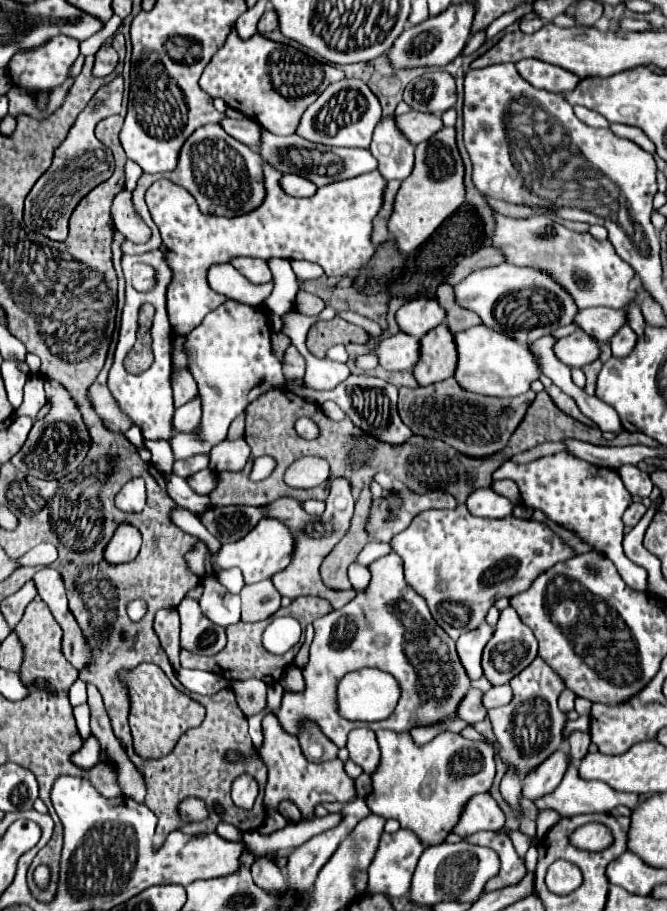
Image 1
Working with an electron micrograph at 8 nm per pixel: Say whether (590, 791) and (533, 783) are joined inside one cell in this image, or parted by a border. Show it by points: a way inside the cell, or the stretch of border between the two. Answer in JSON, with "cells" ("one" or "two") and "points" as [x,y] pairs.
{"cells":"two","points":[[534,801],[540,796],[553,792],[566,775],[567,767],[572,764]]}

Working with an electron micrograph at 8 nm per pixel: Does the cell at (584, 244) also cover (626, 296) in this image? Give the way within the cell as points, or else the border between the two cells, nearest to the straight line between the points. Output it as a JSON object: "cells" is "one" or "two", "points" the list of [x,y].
{"cells":"one","points":[[607,284]]}

